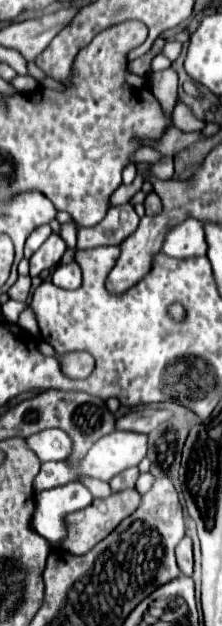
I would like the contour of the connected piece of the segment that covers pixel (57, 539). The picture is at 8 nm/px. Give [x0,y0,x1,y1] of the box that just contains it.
[31,482,92,548]

